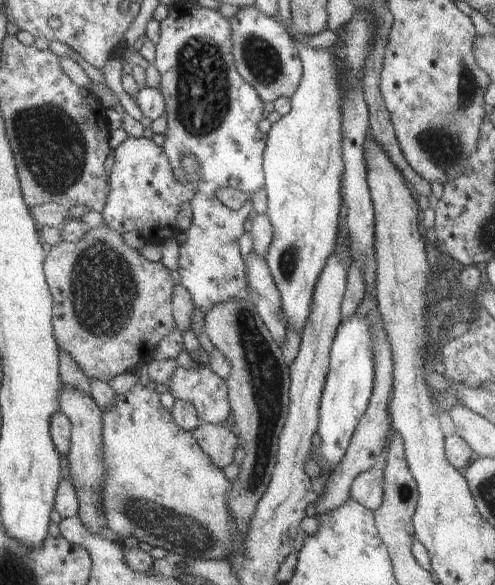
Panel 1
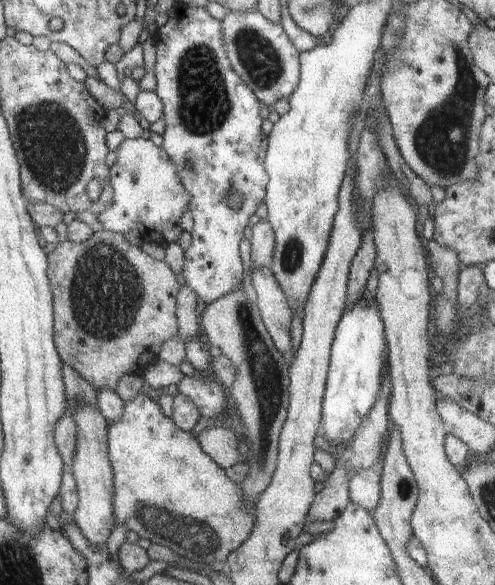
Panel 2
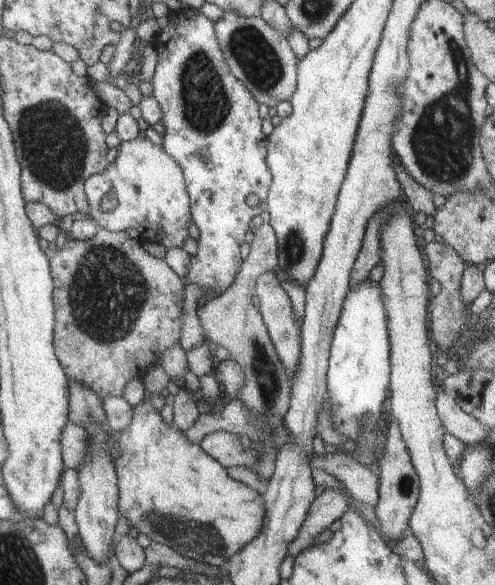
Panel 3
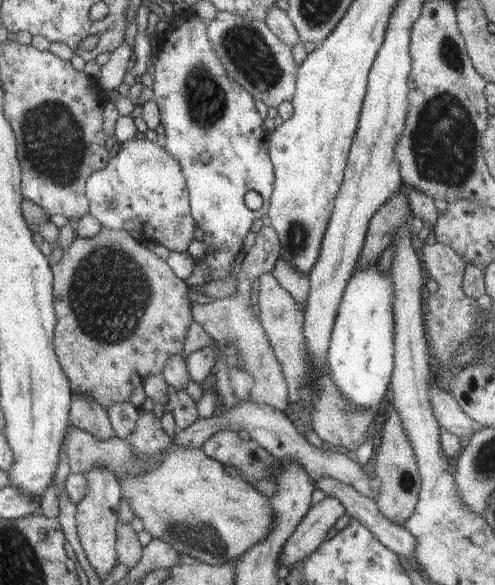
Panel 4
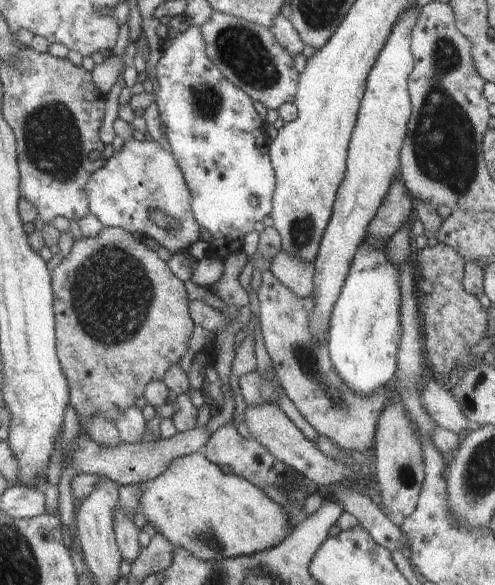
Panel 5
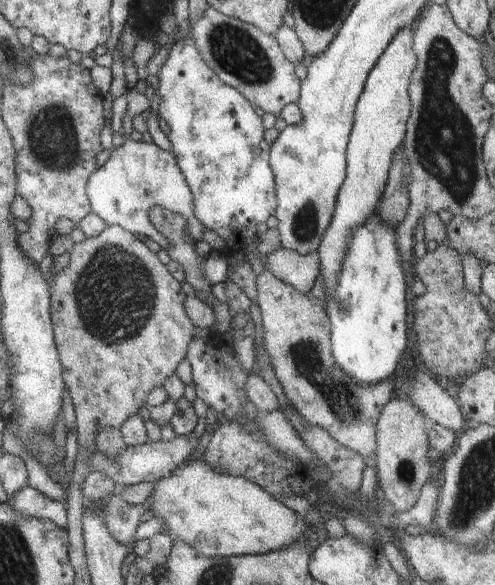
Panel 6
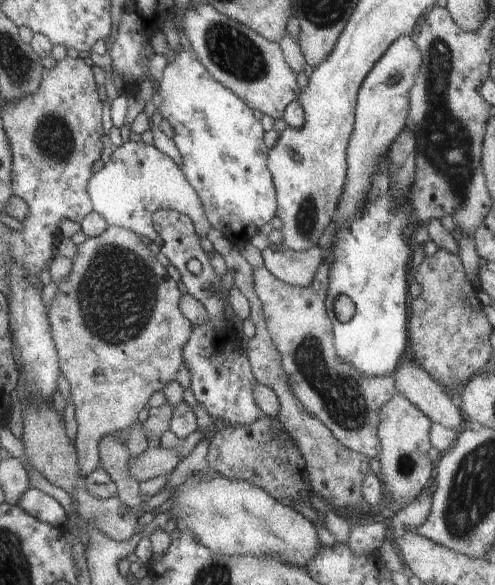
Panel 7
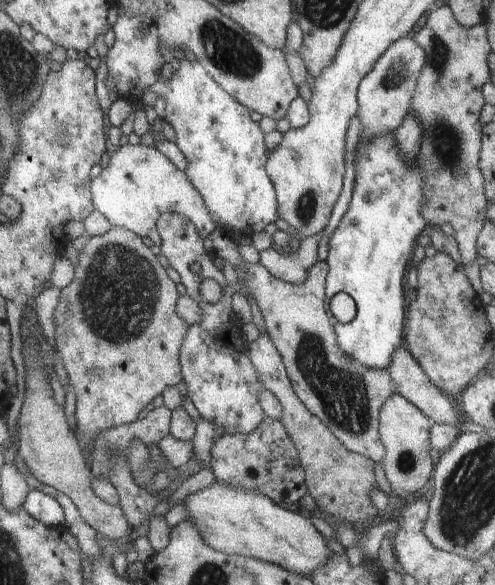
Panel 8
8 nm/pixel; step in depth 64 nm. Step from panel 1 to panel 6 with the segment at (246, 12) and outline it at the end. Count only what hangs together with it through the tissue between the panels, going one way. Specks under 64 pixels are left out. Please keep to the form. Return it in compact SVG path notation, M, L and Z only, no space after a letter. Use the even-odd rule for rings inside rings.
M208 7L199 20L190 23L189 36L195 40L204 62L216 76L241 92L252 106L260 106L264 112L278 118L284 106L298 102L301 82L296 76L295 66L282 54L272 35Z

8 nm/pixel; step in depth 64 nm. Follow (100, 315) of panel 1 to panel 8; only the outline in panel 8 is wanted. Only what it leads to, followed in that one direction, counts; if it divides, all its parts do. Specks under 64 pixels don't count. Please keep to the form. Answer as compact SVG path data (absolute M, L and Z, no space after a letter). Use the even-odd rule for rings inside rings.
M112 227L102 236L87 237L86 244L79 251L78 266L74 268L74 278L68 286L65 286L60 291L58 295L59 303L54 311L54 322L56 324L54 352L58 352L68 374L69 383L74 387L76 394L76 438L83 457L89 466L91 461L91 444L101 430L134 422L138 419L138 414L144 408L147 408L158 394L162 394L166 388L176 387L182 382L180 347L189 326L177 315L175 309L177 300L180 298L176 291L176 284L170 280L170 277L166 274L166 269L160 265L158 256L154 255L150 247L142 241L142 237L138 236L135 232L122 227Z

